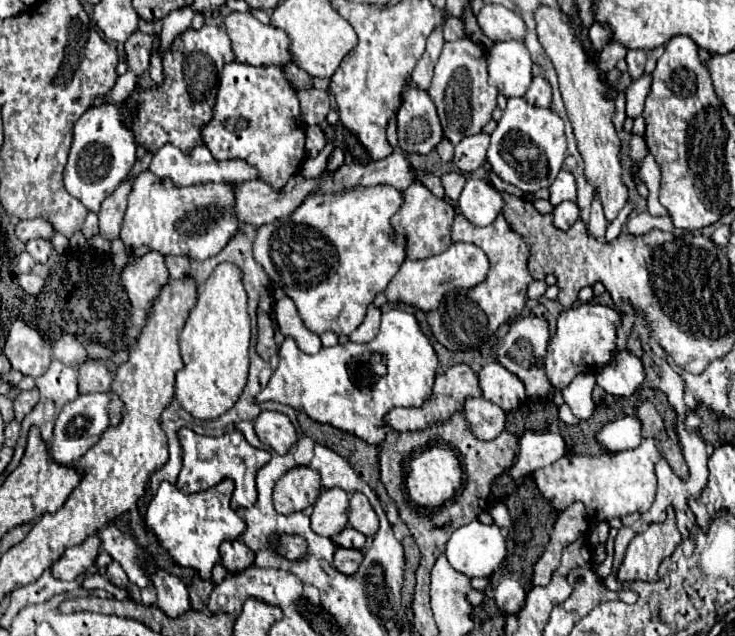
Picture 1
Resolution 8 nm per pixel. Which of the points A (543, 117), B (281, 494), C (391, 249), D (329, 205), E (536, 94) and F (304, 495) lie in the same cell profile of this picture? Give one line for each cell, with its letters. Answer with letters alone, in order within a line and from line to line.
A
B F
C D
E

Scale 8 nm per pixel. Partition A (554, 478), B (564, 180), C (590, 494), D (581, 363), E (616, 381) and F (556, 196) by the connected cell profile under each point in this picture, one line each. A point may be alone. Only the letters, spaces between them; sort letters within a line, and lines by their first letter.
A C
B F
D
E

